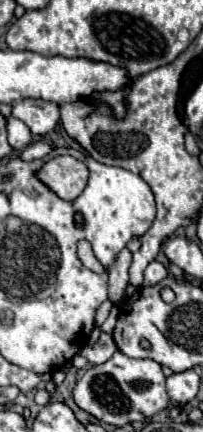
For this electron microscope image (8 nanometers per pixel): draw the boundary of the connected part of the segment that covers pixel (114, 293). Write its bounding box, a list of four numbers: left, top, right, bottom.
[108,247,132,303]

